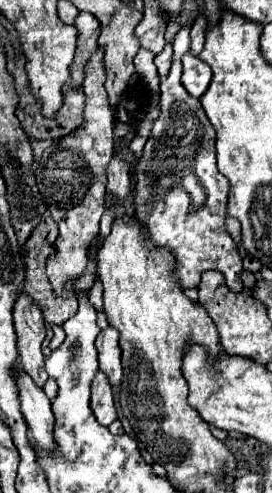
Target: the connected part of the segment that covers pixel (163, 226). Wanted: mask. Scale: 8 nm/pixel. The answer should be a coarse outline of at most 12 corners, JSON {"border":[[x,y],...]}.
{"border":[[173,42],[161,116],[135,168],[133,216],[175,256],[241,292],[215,130],[181,84]]}

